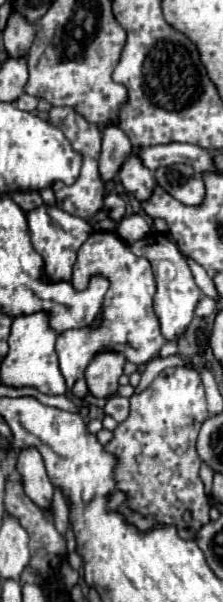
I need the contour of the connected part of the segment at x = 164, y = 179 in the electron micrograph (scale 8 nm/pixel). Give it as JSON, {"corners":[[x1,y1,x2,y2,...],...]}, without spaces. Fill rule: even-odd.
{"corners":[[170,165,170,167,158,167,154,171,156,183,170,193,174,199,182,201,184,205,198,205,202,203,204,195,204,181,202,175,196,173,190,165]]}

